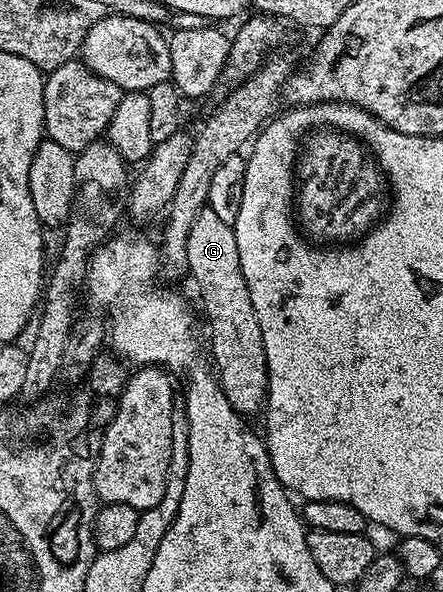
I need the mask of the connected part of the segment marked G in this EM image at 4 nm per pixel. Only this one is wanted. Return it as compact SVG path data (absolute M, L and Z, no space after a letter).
M209 206L198 211L192 222L192 230L188 230L186 272L194 279L194 284L198 287L198 296L202 299L206 320L210 323L210 352L214 355L212 368L216 373L218 385L224 390L231 407L235 408L237 412L241 412L243 417L250 418L253 412L261 413L266 403L268 385L266 383L266 355L260 334L260 322L256 318L256 310L252 310L252 298L248 294L248 286L244 282L240 270L234 225L220 222L220 218L216 218L216 214Z

